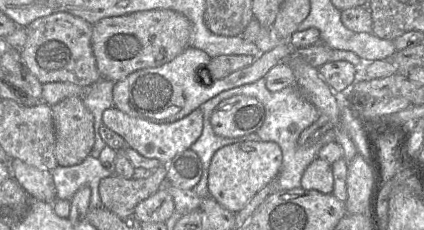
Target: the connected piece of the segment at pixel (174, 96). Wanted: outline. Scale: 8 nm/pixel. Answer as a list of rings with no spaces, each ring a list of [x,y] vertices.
[[[290,43],[279,45],[260,54],[255,61],[225,78],[211,81],[206,66],[211,57],[204,51],[187,47],[172,61],[155,68],[135,71],[119,80],[113,87],[114,106],[122,112],[157,124],[173,123],[190,114],[219,93],[256,82],[266,76],[271,68],[279,63],[286,63],[294,49]]]

